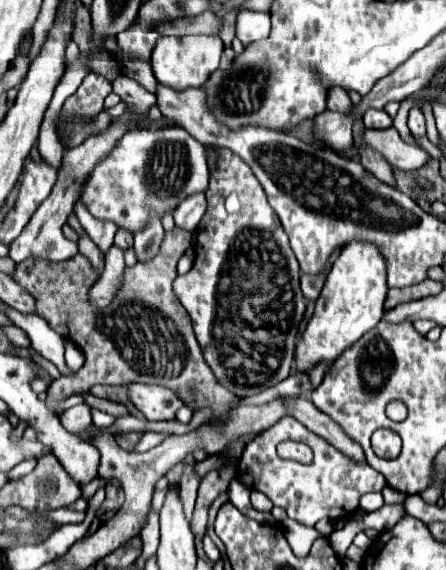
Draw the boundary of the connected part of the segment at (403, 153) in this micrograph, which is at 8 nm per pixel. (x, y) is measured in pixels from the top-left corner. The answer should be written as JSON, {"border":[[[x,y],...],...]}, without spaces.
{"border":[[[394,126],[386,130],[364,130],[364,140],[372,148],[376,148],[380,154],[384,154],[390,166],[398,170],[410,172],[430,162],[430,154],[418,146],[406,144]]]}

